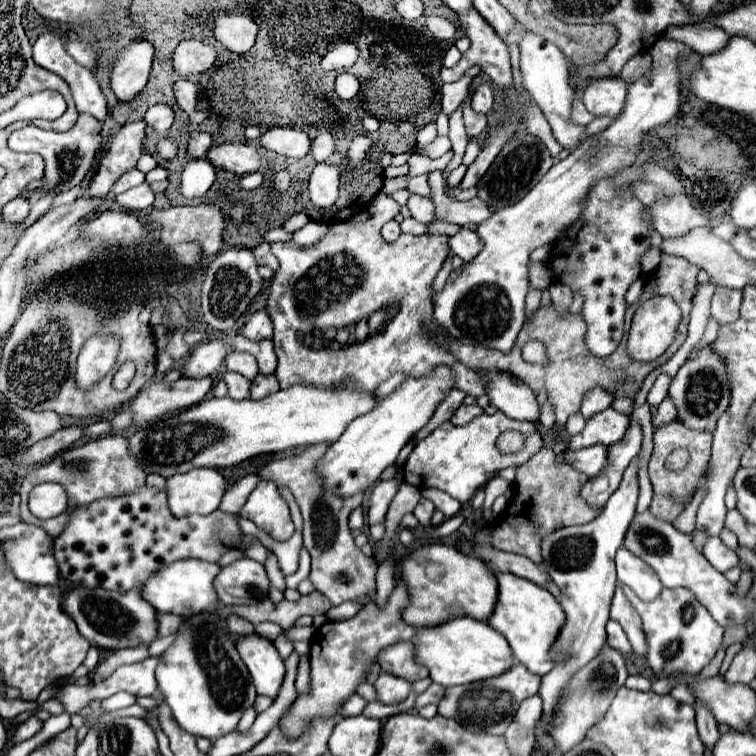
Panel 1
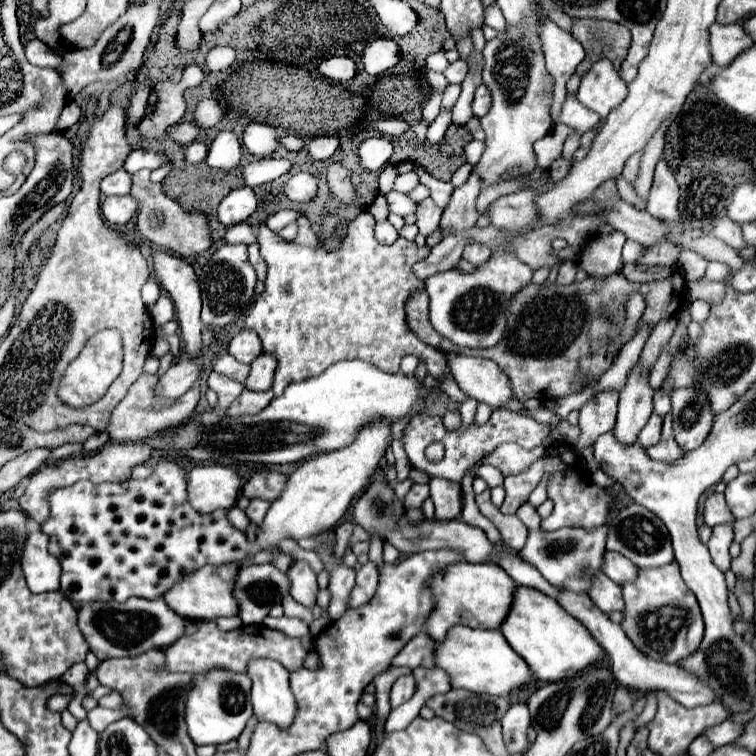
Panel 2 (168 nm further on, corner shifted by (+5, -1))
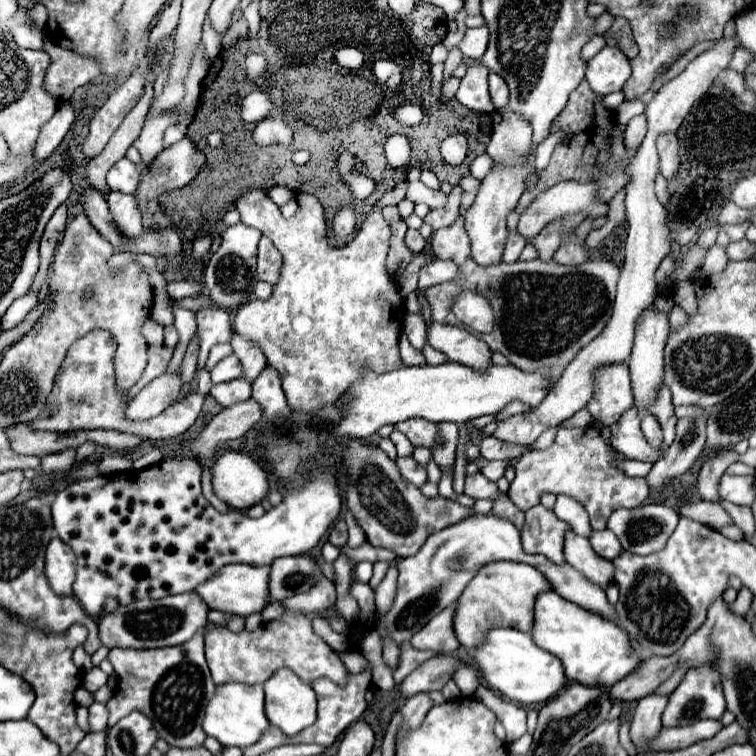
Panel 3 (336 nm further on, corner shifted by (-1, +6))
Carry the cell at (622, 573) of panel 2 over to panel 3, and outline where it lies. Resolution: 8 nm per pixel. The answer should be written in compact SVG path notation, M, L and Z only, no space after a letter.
M604 529L604 531L592 531L588 541L592 543L592 549L598 555L602 555L604 559L608 559L608 561L612 561L616 555L622 553L622 545L618 543L618 539L608 529Z

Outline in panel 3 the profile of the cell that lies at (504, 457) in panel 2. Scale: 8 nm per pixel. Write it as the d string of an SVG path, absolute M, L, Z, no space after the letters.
M484 437L480 441L480 455L484 459L516 459L522 455L526 447L522 445L510 445L510 443L502 443L496 437Z

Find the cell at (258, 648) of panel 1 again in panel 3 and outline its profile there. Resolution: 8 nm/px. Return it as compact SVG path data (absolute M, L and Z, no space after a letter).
M280 669L266 683L266 717L284 735L294 737L316 721L316 693L290 669Z

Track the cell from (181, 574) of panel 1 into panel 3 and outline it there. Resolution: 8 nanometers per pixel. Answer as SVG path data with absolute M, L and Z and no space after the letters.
M240 563L226 565L212 579L202 583L196 591L198 591L198 595L202 595L202 599L206 601L206 605L210 609L248 617L252 613L262 611L270 603L268 575L270 575L270 567L250 567L250 565L240 565Z

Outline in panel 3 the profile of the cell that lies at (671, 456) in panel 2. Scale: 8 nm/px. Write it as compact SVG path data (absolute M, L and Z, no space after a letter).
M662 385L662 391L658 391L658 399L654 399L654 403L648 407L648 413L652 413L658 419L664 433L664 445L668 447L676 435L676 415L674 415L672 397L666 385Z

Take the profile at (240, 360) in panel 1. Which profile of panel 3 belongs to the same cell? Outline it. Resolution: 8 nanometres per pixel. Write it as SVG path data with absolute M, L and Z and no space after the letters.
M230 355L230 357L222 359L222 361L216 363L214 369L210 371L212 383L232 381L232 379L238 379L240 375L242 375L242 369L240 369L240 363L238 363L238 357L236 357L236 355Z

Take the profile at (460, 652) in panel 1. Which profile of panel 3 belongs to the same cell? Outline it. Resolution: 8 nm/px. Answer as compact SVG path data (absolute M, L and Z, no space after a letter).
M492 629L486 637L486 643L482 643L476 649L468 651L470 657L476 659L480 667L480 675L486 679L486 683L500 691L504 697L508 697L514 703L520 705L538 705L554 699L570 685L570 679L564 673L562 661L558 661L552 653L538 647L530 633L514 631L514 629Z

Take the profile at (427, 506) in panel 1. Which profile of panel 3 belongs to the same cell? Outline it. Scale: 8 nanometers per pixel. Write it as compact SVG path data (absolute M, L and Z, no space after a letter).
M412 455L410 457L396 457L396 465L398 465L404 479L414 483L416 487L422 487L422 483L426 481L426 467L418 465Z

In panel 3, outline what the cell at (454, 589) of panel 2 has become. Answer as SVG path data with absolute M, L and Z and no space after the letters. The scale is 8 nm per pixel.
M498 561L480 569L472 583L464 589L456 605L454 629L460 645L474 649L478 647L490 629L512 627L524 633L530 633L534 627L534 601L542 591L548 591L550 583L530 565Z

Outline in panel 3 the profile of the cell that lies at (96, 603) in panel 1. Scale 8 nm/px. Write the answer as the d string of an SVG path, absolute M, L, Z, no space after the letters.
M192 593L182 595L170 595L158 601L142 599L128 607L120 607L114 613L104 613L98 619L100 639L106 647L122 647L122 649L150 649L150 647L168 647L168 645L180 645L192 639L194 633L206 627L208 623L208 607L202 601L202 597Z

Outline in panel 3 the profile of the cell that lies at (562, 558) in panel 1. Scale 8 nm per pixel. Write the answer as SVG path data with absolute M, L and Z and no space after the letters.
M536 505L526 511L526 519L522 527L524 551L546 555L554 563L564 563L562 541L568 529L570 525L558 519L550 509Z

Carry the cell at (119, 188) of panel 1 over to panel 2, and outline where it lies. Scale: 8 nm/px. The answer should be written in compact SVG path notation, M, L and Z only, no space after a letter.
M120 168L102 180L100 190L104 196L126 196L132 188L130 180L132 180L132 174L128 174L124 168Z

